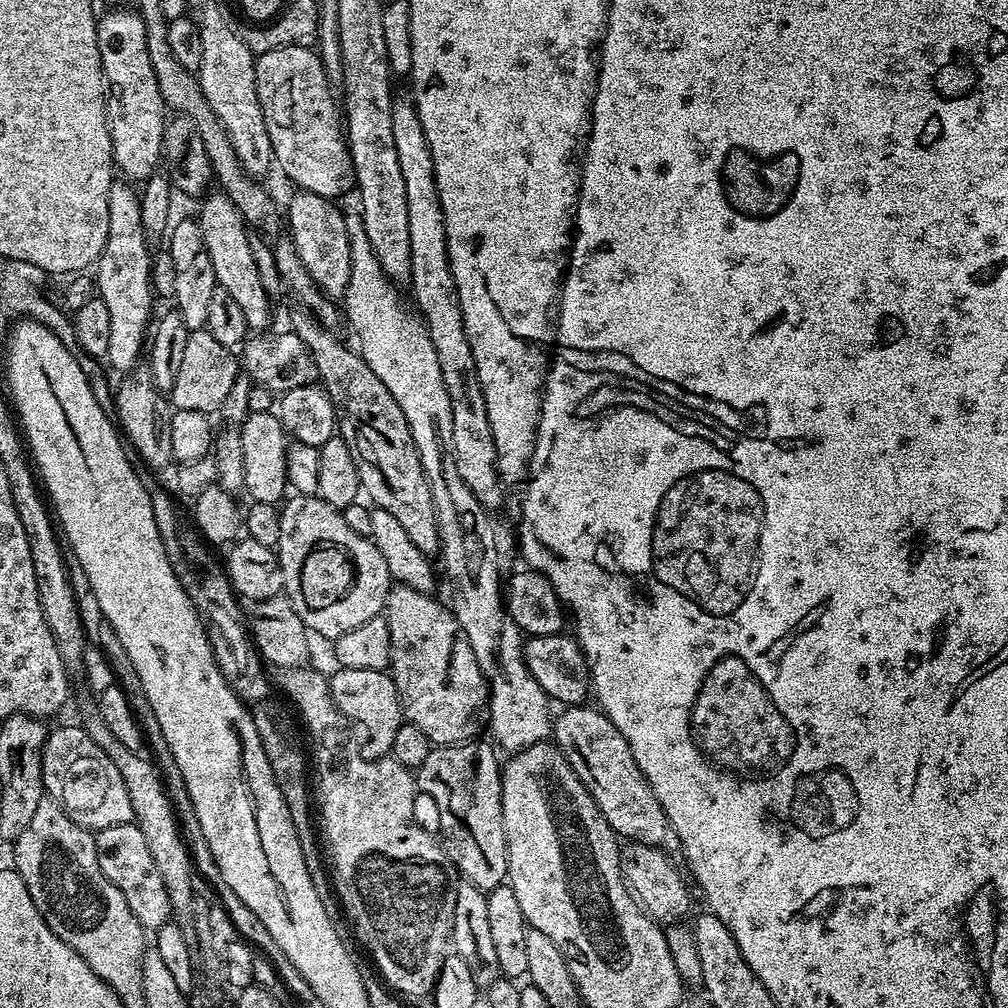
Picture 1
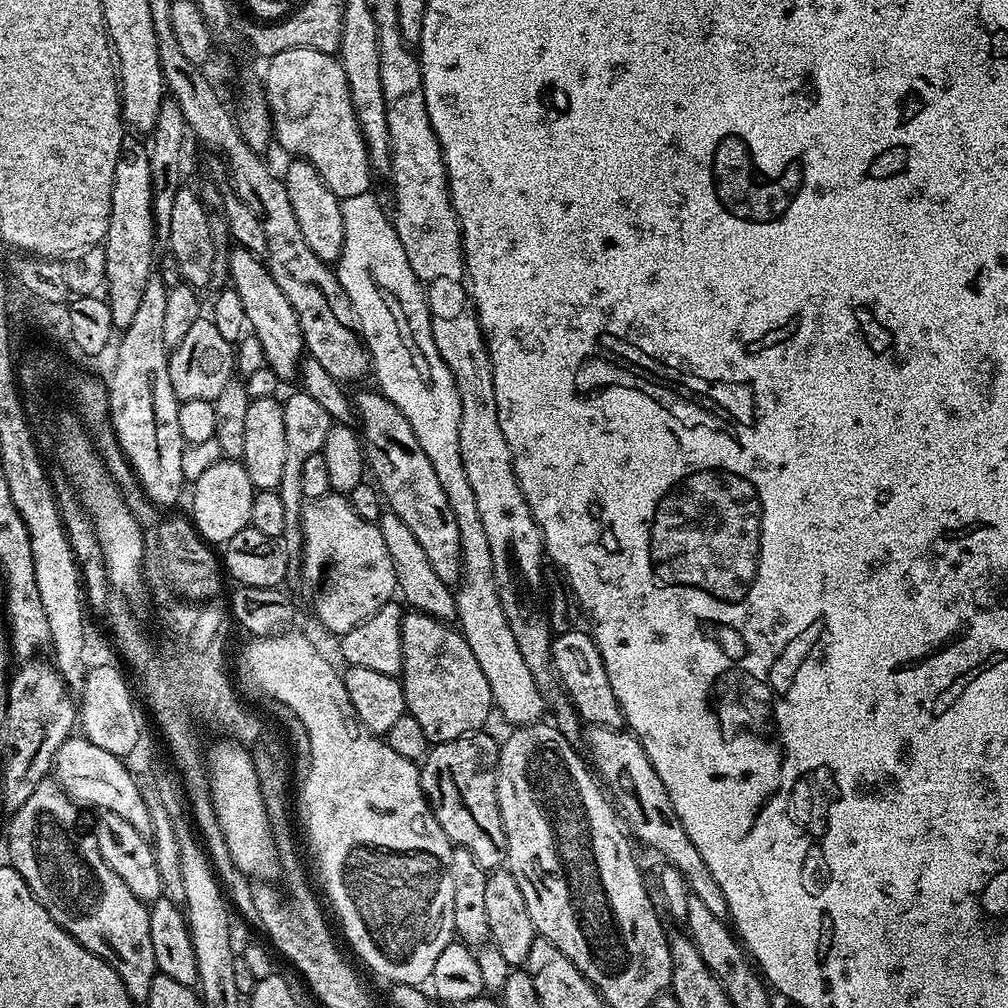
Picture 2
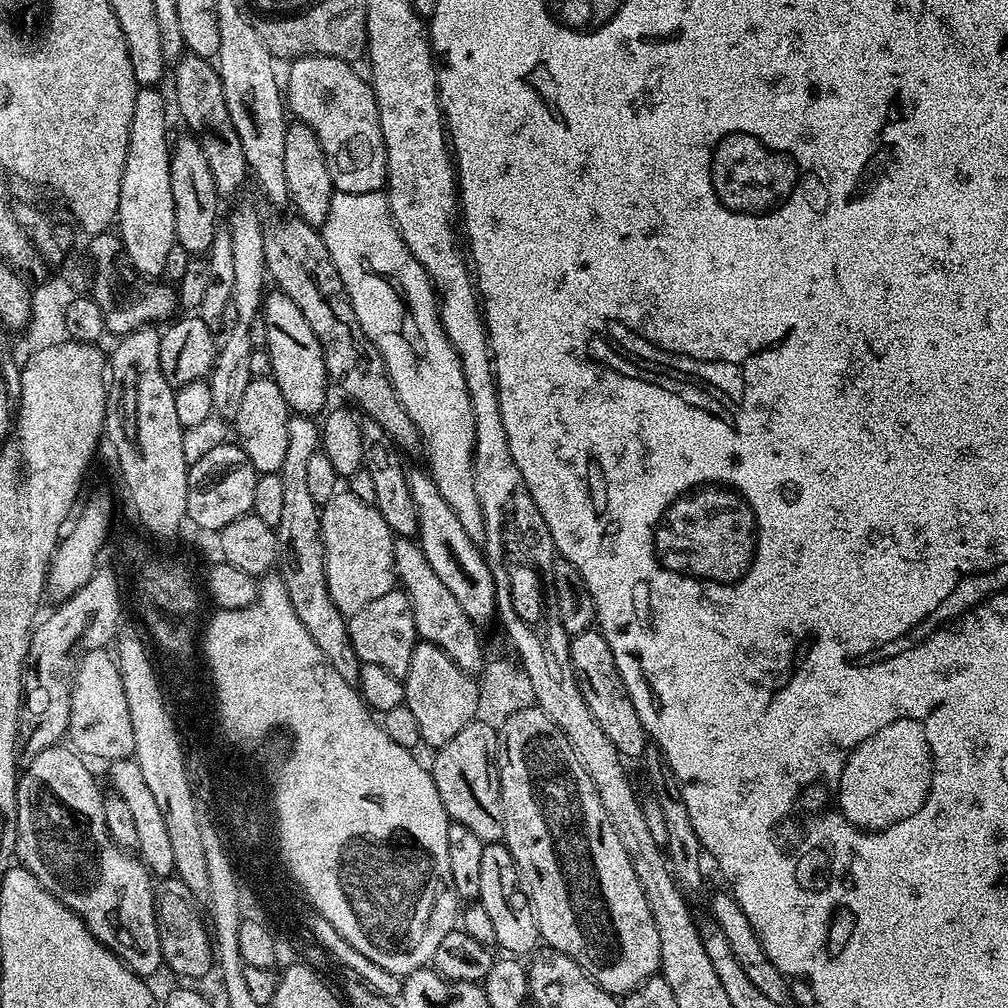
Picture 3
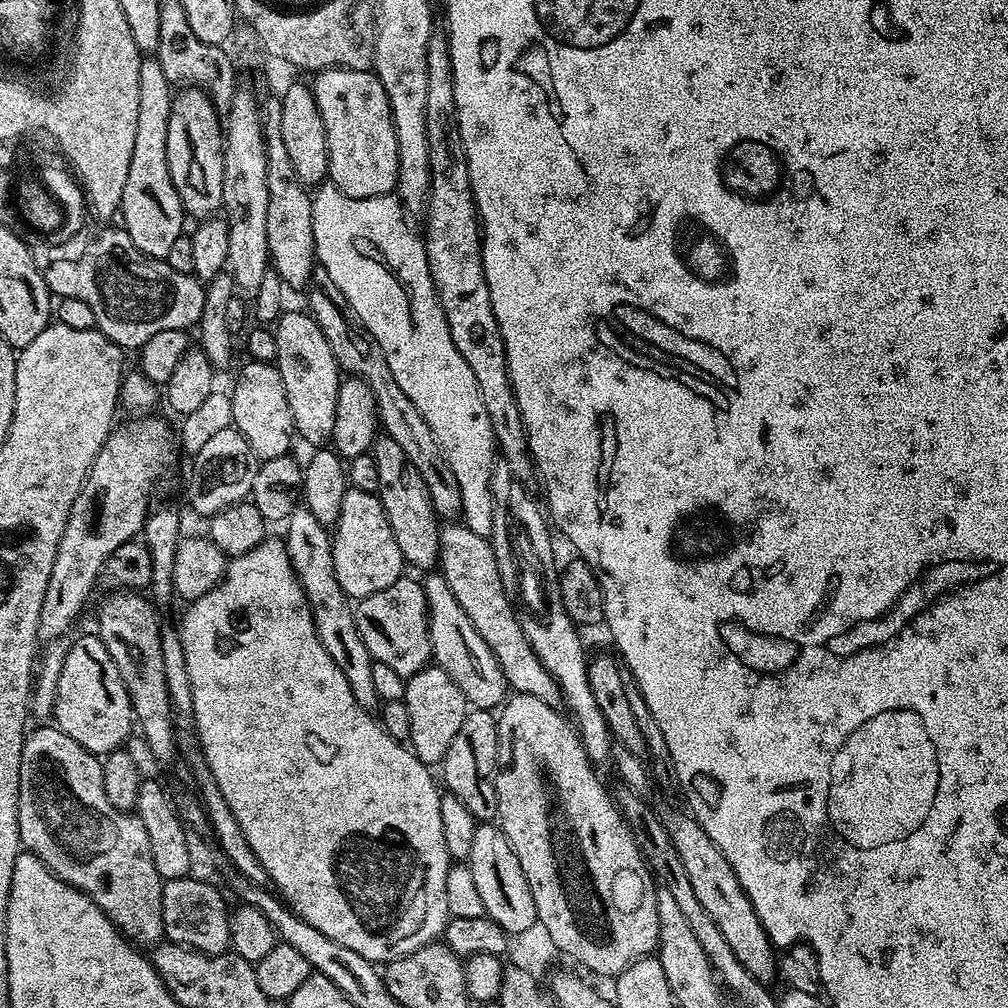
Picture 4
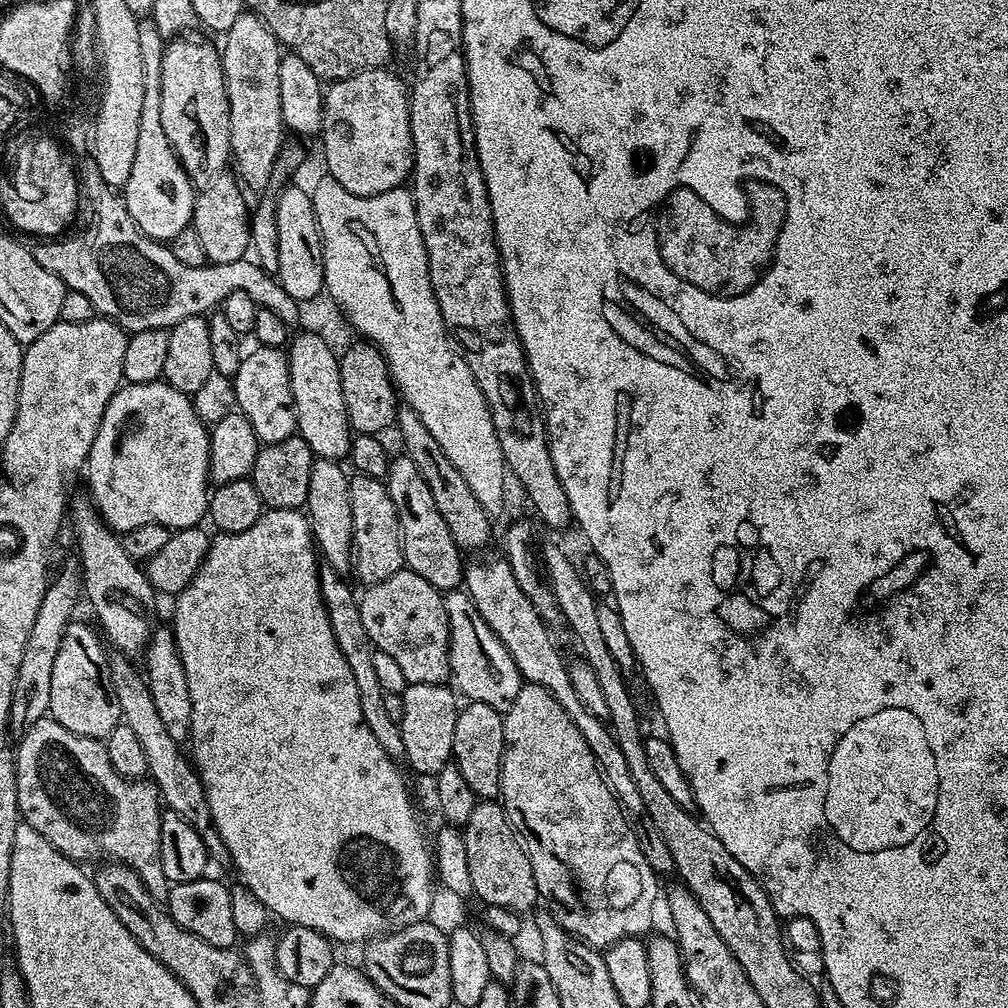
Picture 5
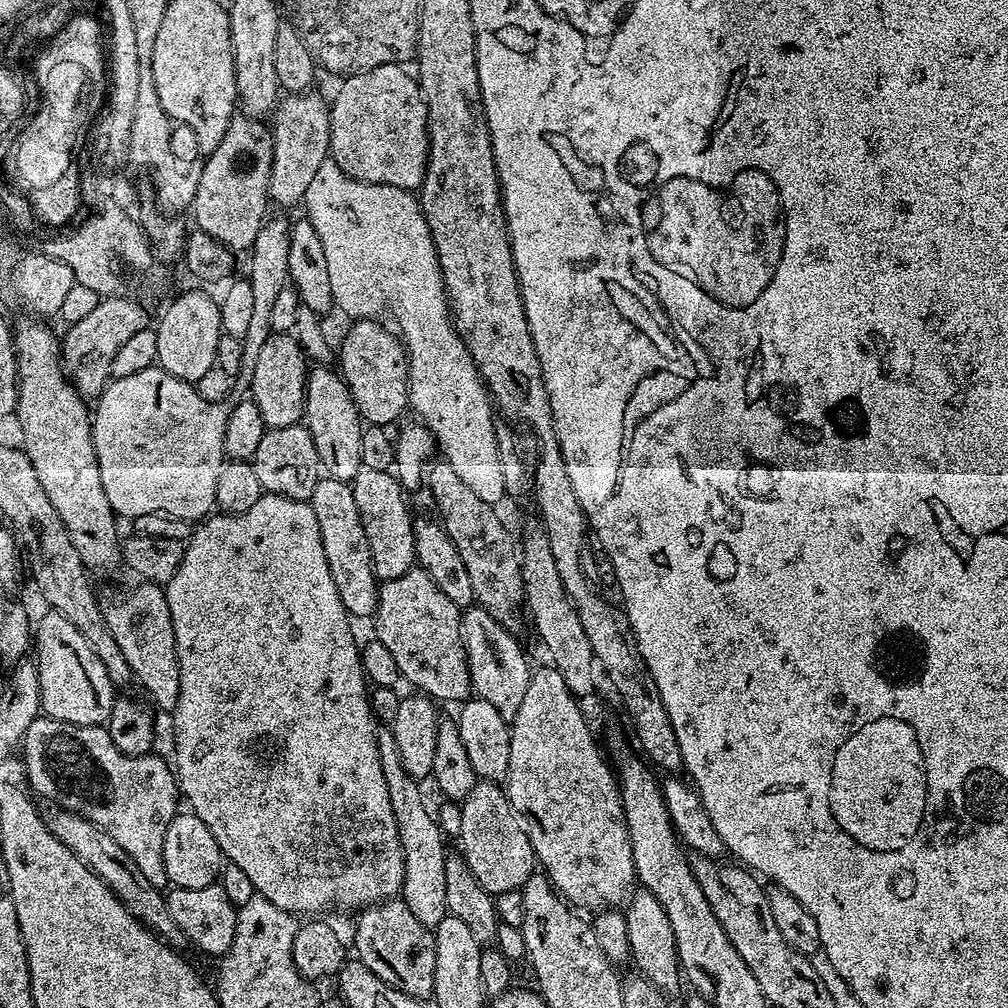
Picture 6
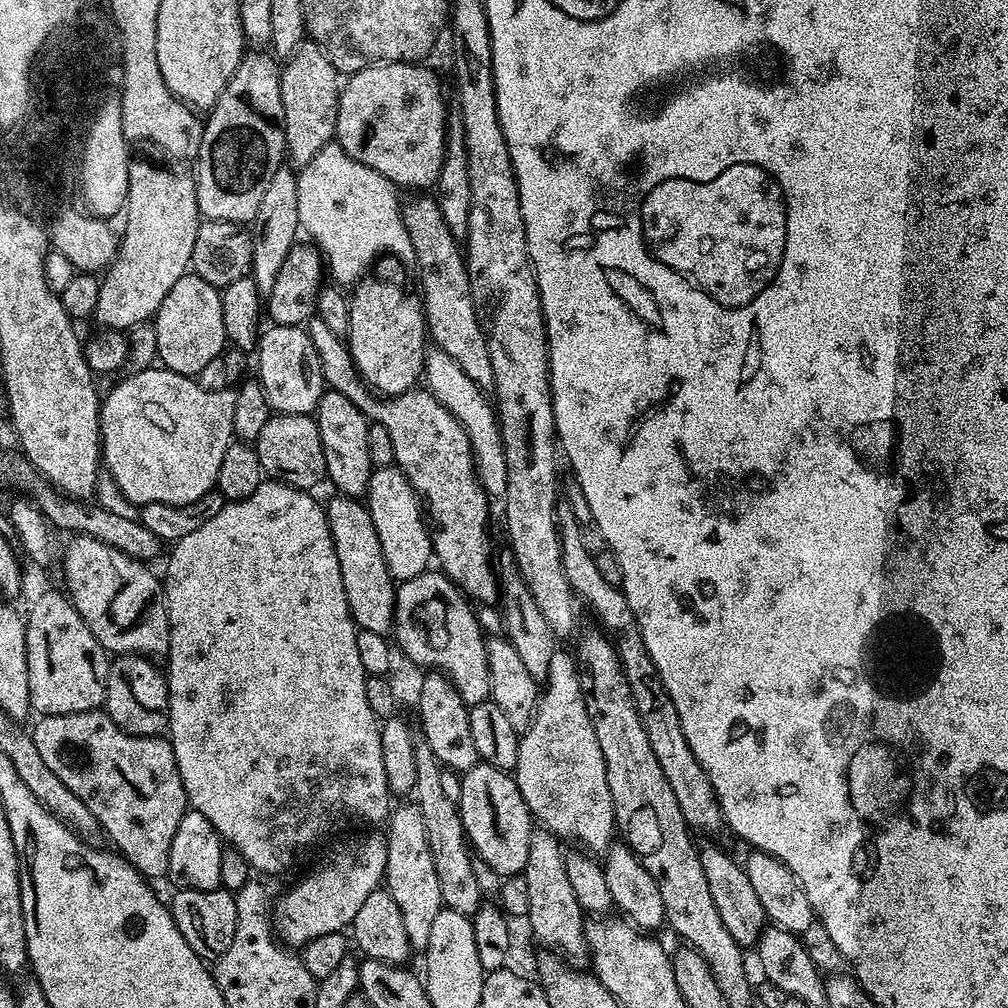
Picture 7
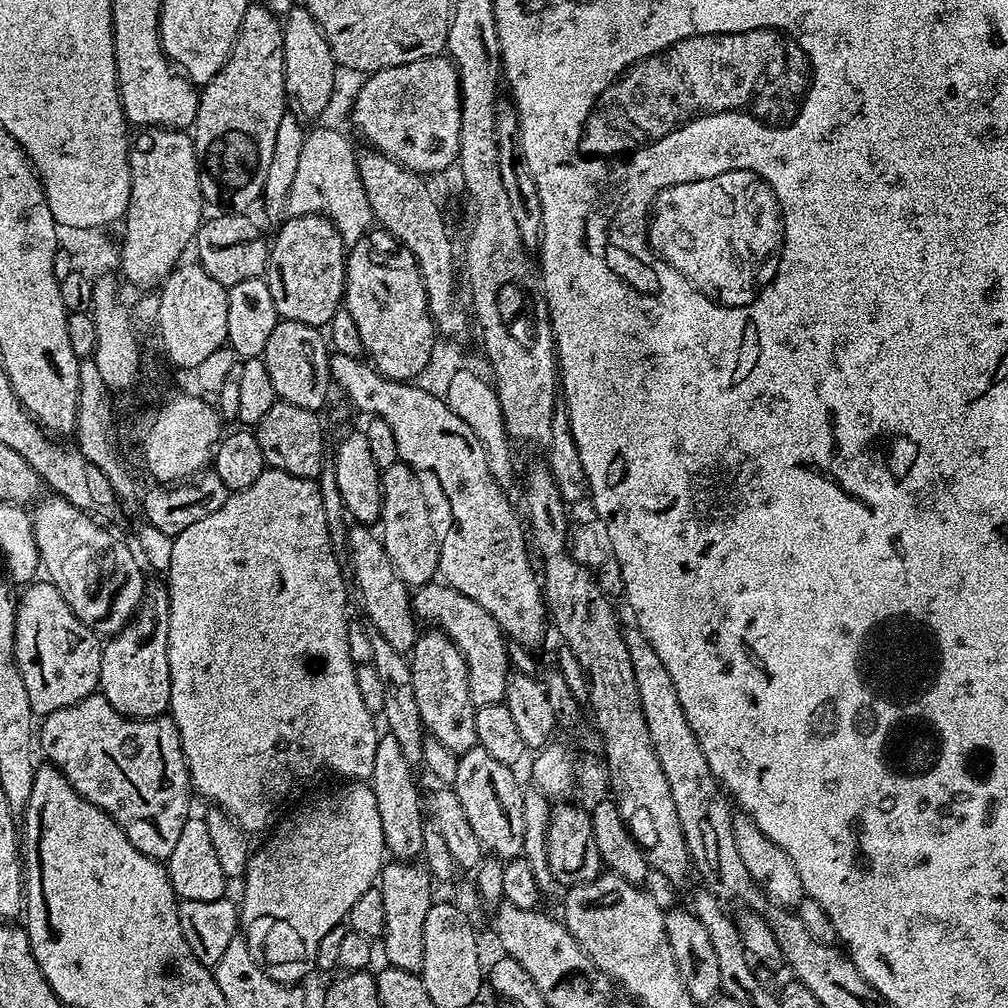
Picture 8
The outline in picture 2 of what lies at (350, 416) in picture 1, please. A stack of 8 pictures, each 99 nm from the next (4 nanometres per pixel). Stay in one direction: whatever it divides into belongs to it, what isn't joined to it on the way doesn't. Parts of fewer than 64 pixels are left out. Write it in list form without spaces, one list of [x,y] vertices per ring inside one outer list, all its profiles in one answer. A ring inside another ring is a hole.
[[[379,390],[360,392],[354,396],[357,417],[364,420],[362,443],[367,471],[380,490],[384,503],[406,527],[418,538],[422,551],[434,566],[438,578],[449,586],[460,582],[460,539],[458,538],[458,522],[454,522],[454,510],[450,510],[450,502],[446,502],[446,490],[442,490],[442,482],[438,482],[438,474],[434,474],[434,466],[430,466],[430,458],[426,458],[426,450],[422,450],[418,438],[414,438],[414,430],[394,406]]]

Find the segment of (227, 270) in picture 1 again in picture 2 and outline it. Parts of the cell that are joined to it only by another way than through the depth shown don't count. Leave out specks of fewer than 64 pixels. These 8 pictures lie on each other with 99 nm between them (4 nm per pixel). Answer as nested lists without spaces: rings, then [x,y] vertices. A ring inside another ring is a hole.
[[[233,247],[229,254],[230,284],[238,290],[238,298],[242,298],[242,306],[246,310],[248,328],[262,344],[265,351],[265,362],[272,368],[280,382],[295,381],[298,369],[305,359],[306,349],[304,335],[298,322],[298,314],[294,314],[294,306],[290,306],[290,298],[278,290],[278,282],[268,273],[267,263],[243,247]]]

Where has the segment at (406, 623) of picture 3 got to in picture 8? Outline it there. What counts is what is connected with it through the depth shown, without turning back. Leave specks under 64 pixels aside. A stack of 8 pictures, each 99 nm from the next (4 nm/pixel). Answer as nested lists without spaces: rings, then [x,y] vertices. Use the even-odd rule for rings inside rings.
[[[443,582],[423,584],[415,589],[412,592],[412,611],[421,621],[429,620],[432,623],[429,625],[446,633],[458,646],[462,658],[466,658],[470,698],[477,708],[503,704],[510,675],[510,644],[498,622],[494,622],[494,618],[490,618],[474,598],[466,598],[466,594]]]

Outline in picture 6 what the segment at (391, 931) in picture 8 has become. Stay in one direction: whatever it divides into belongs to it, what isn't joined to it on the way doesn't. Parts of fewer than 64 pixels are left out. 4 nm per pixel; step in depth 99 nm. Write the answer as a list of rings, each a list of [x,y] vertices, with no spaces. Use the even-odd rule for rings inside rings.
[[[380,726],[376,729],[378,762],[382,762],[382,778],[386,778],[386,790],[390,794],[390,810],[394,810],[394,822],[402,842],[404,855],[404,886],[402,899],[410,906],[410,914],[422,922],[422,926],[435,930],[438,922],[449,915],[446,906],[446,837],[440,831],[435,815],[428,813],[424,805],[424,796],[420,793],[421,785],[402,767],[402,758],[398,755],[398,746],[394,743],[391,727]]]

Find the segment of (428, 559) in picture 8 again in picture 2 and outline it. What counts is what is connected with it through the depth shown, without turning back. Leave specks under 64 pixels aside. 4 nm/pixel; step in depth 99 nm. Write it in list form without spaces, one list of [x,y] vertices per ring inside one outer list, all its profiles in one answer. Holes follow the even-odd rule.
[[[329,494],[308,500],[304,506],[304,512],[300,516],[300,529],[304,535],[302,569],[304,568],[304,584],[308,587],[308,600],[312,603],[313,614],[320,619],[320,624],[326,631],[336,632],[335,635],[337,637],[345,636],[350,630],[354,630],[354,626],[366,622],[366,618],[370,618],[375,612],[382,610],[382,606],[389,604],[393,597],[397,595],[398,589],[396,587],[396,575],[394,574],[394,562],[390,558],[390,550],[386,550],[386,541],[382,539],[379,523],[371,524],[366,522],[366,518],[362,518],[362,514],[358,514],[358,510],[354,510],[351,499],[347,495]]]

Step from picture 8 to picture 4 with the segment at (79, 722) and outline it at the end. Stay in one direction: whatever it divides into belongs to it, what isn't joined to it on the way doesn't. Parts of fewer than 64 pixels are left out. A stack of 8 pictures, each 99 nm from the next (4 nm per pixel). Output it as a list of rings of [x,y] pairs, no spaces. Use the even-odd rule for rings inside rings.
[[[58,727],[36,728],[33,732],[31,729],[25,735],[18,794],[20,843],[25,849],[35,852],[60,880],[65,880],[78,891],[85,892],[112,919],[113,924],[129,941],[137,945],[155,946],[161,943],[164,936],[164,881],[161,880],[154,866],[154,858],[150,854],[150,838],[146,834],[146,826],[142,826],[139,816],[115,810],[109,811],[109,816],[102,817],[100,821],[92,820],[88,824],[87,818],[84,817],[84,804],[76,800],[72,791],[76,788],[76,768],[88,768],[92,763],[93,757],[81,751],[78,742],[74,742],[74,738],[70,738]]]

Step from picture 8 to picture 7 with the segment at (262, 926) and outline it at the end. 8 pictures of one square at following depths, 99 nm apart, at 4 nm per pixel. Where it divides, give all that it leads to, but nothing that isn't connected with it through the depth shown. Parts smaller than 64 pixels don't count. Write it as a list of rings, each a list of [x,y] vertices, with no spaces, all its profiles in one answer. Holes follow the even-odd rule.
[[[383,835],[368,836],[364,844],[358,845],[353,852],[340,852],[329,864],[302,877],[277,904],[275,901],[275,935],[285,945],[300,950],[324,934],[343,933],[354,922],[354,914],[358,914],[362,902],[381,887],[386,870],[387,845]]]

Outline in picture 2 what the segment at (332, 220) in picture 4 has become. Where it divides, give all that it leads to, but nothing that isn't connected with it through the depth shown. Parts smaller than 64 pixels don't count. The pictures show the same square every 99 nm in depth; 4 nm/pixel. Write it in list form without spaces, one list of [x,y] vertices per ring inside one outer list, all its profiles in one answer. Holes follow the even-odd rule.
[[[366,191],[362,194],[354,194],[354,198],[346,198],[340,201],[342,229],[345,230],[345,238],[342,242],[338,267],[335,269],[336,277],[342,282],[342,290],[346,290],[346,294],[354,306],[356,321],[360,323],[360,335],[364,343],[367,344],[368,352],[372,356],[372,372],[374,373],[374,377],[376,376],[377,382],[380,383],[377,384],[379,391],[384,393],[387,400],[394,402],[394,406],[398,406],[398,410],[402,410],[402,414],[406,414],[406,418],[414,430],[414,438],[418,438],[419,444],[422,445],[422,450],[426,450],[426,458],[430,458],[430,466],[434,466],[434,474],[438,474],[438,482],[442,482],[442,490],[446,490],[446,502],[450,502],[450,510],[454,510],[454,522],[458,522],[458,538],[460,539],[460,582],[454,592],[456,597],[456,620],[458,621],[459,631],[463,632],[470,650],[474,650],[474,658],[478,658],[478,666],[482,666],[482,674],[486,674],[486,682],[490,682],[492,699],[498,712],[501,712],[509,720],[509,725],[534,724],[543,717],[540,716],[543,712],[545,715],[546,701],[544,695],[541,694],[534,682],[534,674],[530,674],[530,669],[526,666],[525,659],[522,658],[522,650],[518,650],[518,642],[514,638],[514,630],[510,630],[508,615],[502,610],[502,602],[500,601],[498,586],[494,578],[494,557],[490,554],[490,541],[486,538],[486,529],[482,526],[482,514],[478,514],[478,501],[474,499],[474,490],[470,486],[470,482],[466,479],[466,469],[462,467],[462,450],[458,446],[458,422],[462,418],[462,402],[458,398],[458,386],[454,382],[454,378],[450,374],[446,362],[442,362],[442,354],[438,354],[438,346],[434,346],[434,334],[430,330],[432,319],[428,313],[428,300],[424,296],[424,285],[420,283],[420,279],[414,274],[414,270],[410,270],[410,261],[406,258],[406,250],[402,250],[402,242],[396,233],[396,226],[393,219],[389,216],[389,213],[388,216],[384,213],[383,208],[372,195],[371,191]]]

